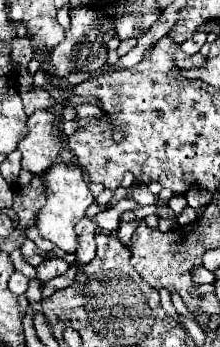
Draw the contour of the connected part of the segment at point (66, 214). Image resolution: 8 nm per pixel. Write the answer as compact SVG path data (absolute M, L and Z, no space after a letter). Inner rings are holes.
M57 162L55 166L51 166L43 176L41 176L43 184L45 184L45 196L47 202L45 206L37 212L37 228L39 234L53 242L57 248L65 250L65 252L75 252L77 248L77 234L73 230L73 226L85 216L85 210L95 202L93 194L89 192L89 184L81 172L79 166L75 164L65 164L65 162Z

